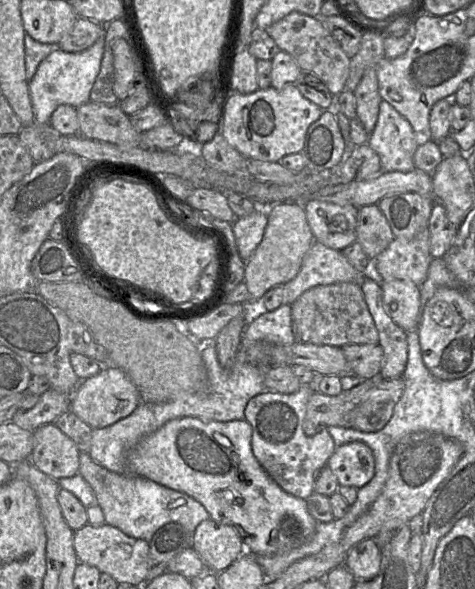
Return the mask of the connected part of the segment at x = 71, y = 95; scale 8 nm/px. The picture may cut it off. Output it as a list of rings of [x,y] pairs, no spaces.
[[[105,35],[88,49],[79,53],[69,53],[54,48],[39,65],[34,77],[29,81],[29,92],[37,124],[48,124],[58,106],[66,104],[75,108],[90,102],[90,92],[100,72],[104,54]]]

